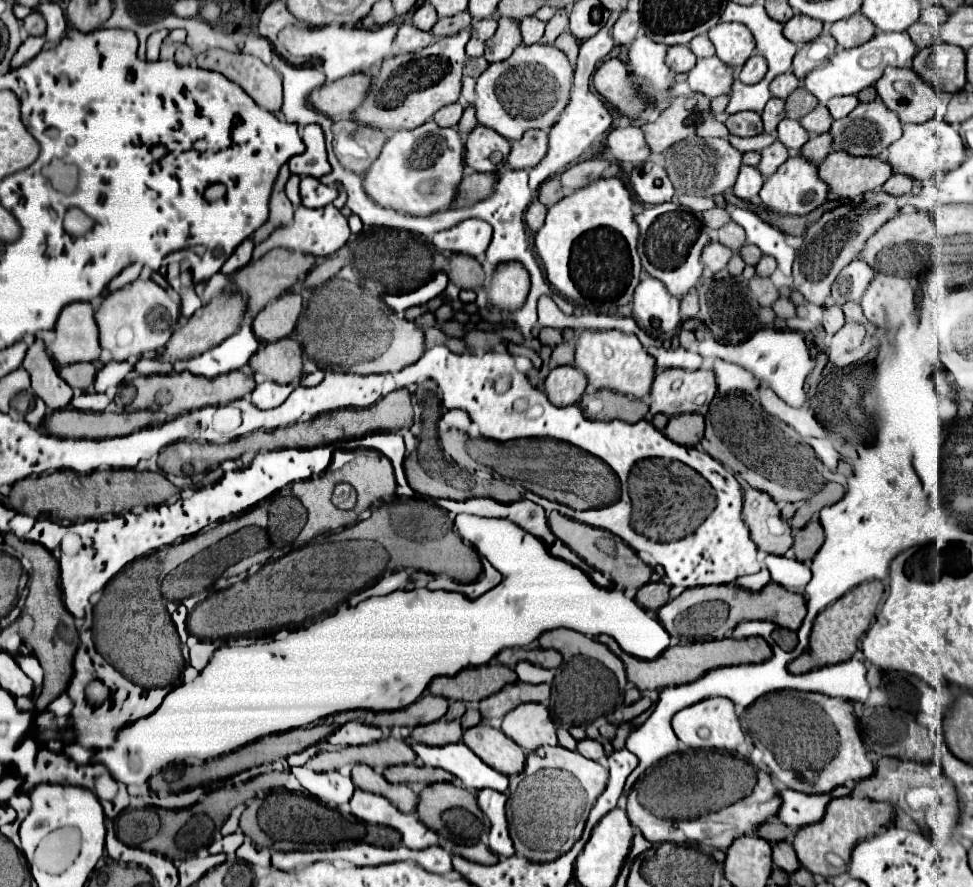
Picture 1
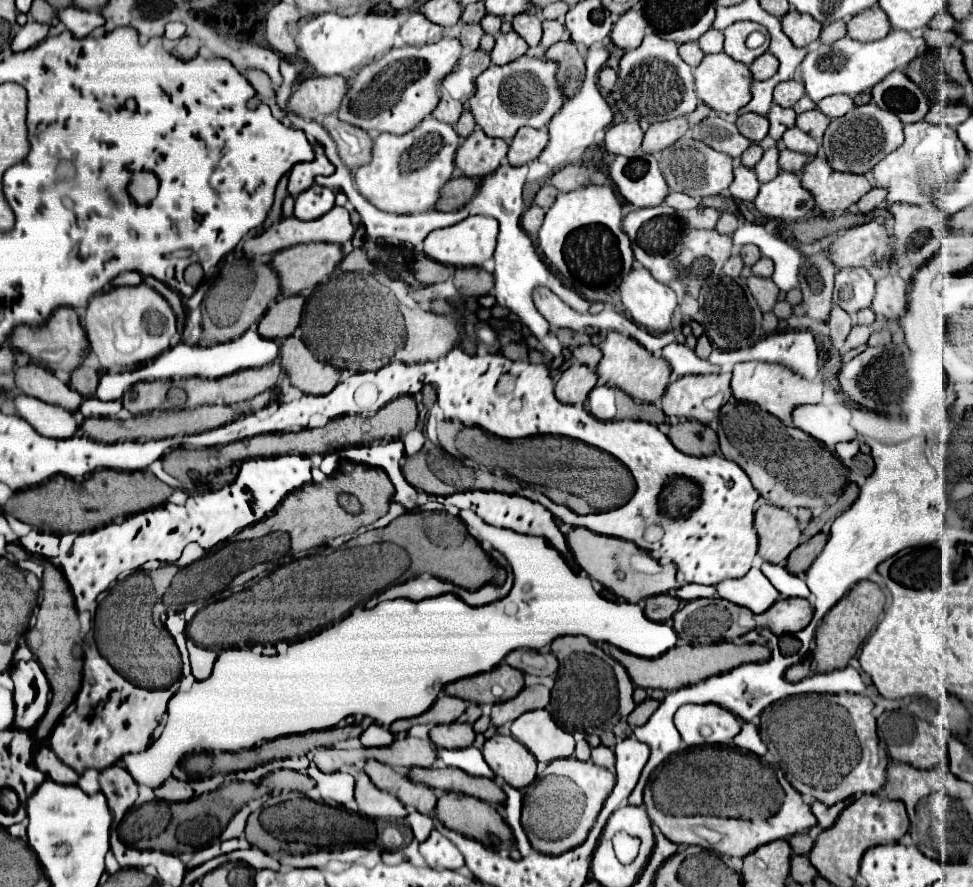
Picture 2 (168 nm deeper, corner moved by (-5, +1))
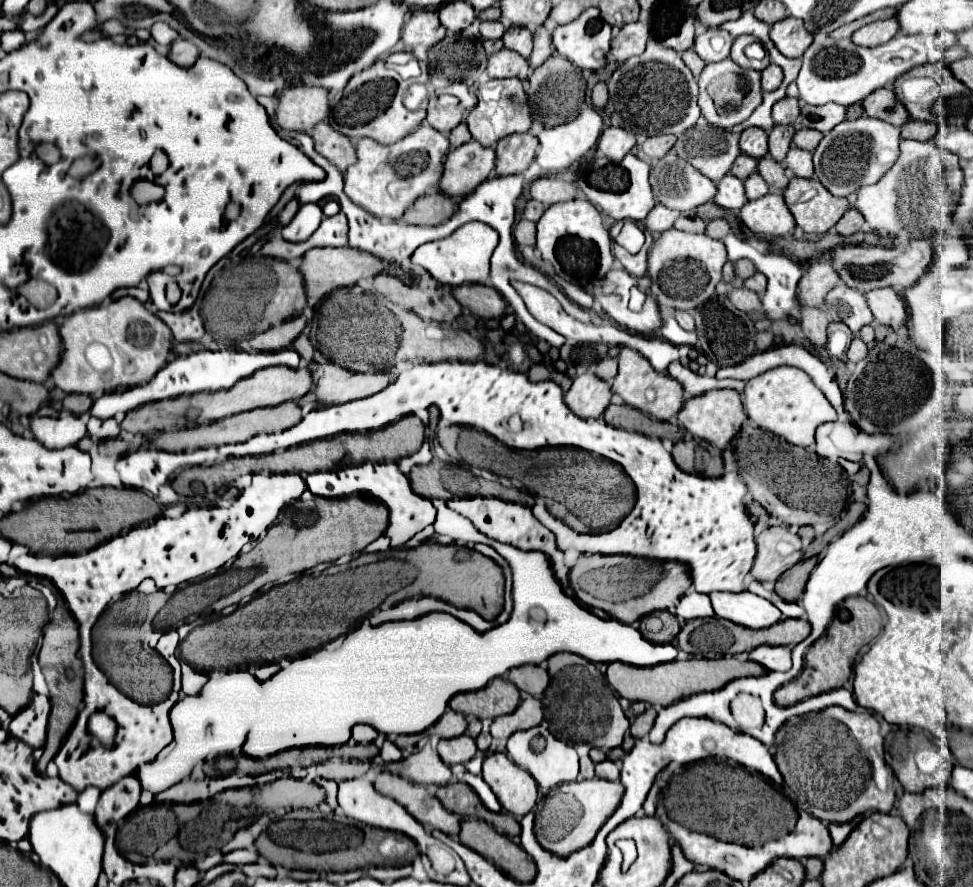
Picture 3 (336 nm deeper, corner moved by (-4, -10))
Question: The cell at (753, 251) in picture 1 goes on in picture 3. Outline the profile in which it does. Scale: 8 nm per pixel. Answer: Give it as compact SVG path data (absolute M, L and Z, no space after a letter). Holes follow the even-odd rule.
M741 259L741 261L737 261L737 263L735 263L735 275L737 275L737 277L747 279L747 277L751 277L753 273L755 273L755 265L753 265L751 261Z

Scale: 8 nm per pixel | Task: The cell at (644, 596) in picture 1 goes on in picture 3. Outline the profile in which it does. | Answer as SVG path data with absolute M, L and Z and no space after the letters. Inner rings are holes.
M657 611L655 617L659 617L663 621L663 629L659 633L651 633L651 641L653 643L671 643L681 629L677 617L671 615L669 611Z

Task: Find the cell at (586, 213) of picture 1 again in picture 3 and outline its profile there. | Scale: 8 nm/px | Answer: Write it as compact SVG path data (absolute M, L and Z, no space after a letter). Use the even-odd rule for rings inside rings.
M571 199L545 209L537 221L537 249L559 277L579 285L585 285L593 277L603 277L613 265L611 237L603 227L601 213L583 199Z

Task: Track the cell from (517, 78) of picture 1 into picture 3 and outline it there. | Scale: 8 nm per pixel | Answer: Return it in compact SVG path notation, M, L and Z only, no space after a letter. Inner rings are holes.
M503 79L503 81L493 81L493 83L487 83L485 85L485 91L487 89L495 89L495 87L501 87L501 93L497 99L483 99L481 91L477 93L479 97L479 103L469 111L467 115L467 127L473 135L475 141L479 141L483 147L495 147L495 143L511 133L523 133L523 131L529 131L531 127L531 109L529 109L529 103L527 103L527 95L523 91L523 83L519 79Z

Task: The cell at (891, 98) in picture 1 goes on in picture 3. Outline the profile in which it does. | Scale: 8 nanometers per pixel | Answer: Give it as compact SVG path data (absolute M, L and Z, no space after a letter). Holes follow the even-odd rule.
M891 89L873 91L873 95L869 95L869 99L863 99L861 105L869 117L883 119L883 121L893 123L893 125L903 125L909 121L909 113L895 99L895 93Z

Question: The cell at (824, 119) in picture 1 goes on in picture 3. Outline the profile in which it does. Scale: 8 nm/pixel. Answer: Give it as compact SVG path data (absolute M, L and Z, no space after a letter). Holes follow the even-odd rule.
M801 129L793 137L793 145L795 147L801 147L805 151L815 151L821 139L823 139L823 133L819 133L815 129Z

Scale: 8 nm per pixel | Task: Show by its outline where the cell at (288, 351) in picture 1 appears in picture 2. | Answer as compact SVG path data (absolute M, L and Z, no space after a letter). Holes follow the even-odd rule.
M286 338L280 348L282 372L288 376L290 384L304 394L328 394L338 384L336 370L330 364L316 360L300 338Z

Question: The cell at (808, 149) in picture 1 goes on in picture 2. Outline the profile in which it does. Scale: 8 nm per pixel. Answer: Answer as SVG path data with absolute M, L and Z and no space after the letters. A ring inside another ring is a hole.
M780 142L778 146L780 146L780 168L782 168L782 170L788 170L788 172L800 174L802 168L806 166L806 162L810 160L810 156L806 156L806 154L802 154L802 152L788 150L788 148L782 146L782 142Z

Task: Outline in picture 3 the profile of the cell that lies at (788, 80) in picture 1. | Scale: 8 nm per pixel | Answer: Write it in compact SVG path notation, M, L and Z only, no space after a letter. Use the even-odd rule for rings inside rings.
M785 97L773 105L773 121L775 125L793 125L799 117L799 101Z

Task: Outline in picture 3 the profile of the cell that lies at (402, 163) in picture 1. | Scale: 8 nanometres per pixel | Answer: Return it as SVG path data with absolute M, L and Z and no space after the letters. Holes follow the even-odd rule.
M421 123L419 129L405 135L393 145L381 145L373 139L359 139L357 163L349 165L345 171L345 195L381 219L399 219L409 205L425 195L427 187L437 185L441 177L441 167L449 151L449 141L443 133L435 131L429 123Z

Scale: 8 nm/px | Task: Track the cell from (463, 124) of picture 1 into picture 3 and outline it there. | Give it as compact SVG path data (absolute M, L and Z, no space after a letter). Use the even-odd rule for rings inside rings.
M465 123L457 125L457 127L449 133L449 143L451 143L453 149L459 147L459 145L463 145L463 143L467 143L467 141L471 141L471 133L469 133L469 129L467 129Z

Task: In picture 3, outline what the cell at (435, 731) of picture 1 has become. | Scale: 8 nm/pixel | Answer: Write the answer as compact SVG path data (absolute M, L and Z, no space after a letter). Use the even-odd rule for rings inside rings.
M461 735L453 739L441 739L437 751L439 751L439 757L451 767L451 765L467 763L469 759L473 759L477 753L477 747L469 735Z

